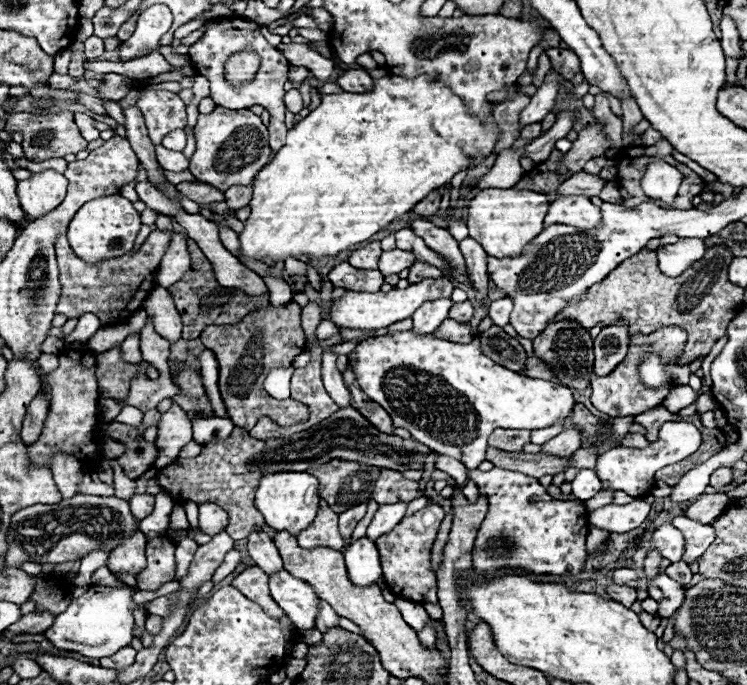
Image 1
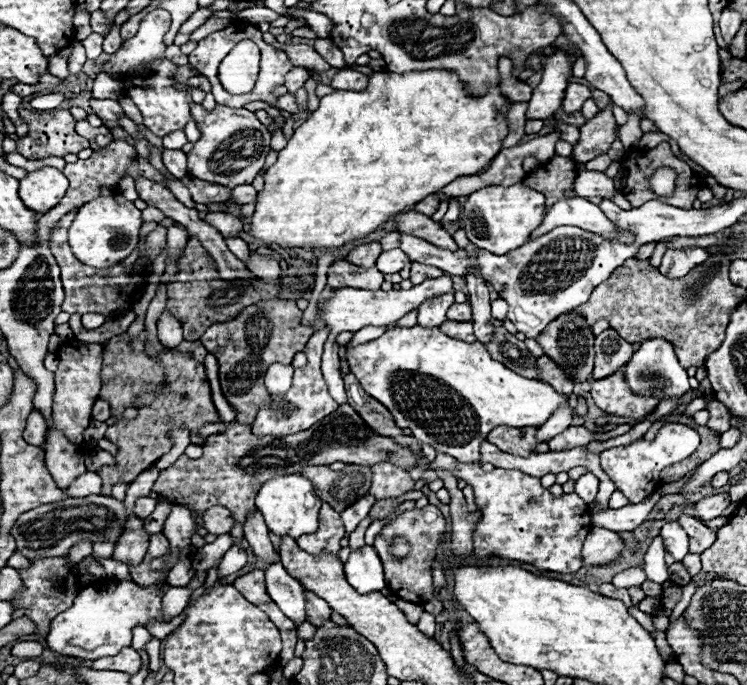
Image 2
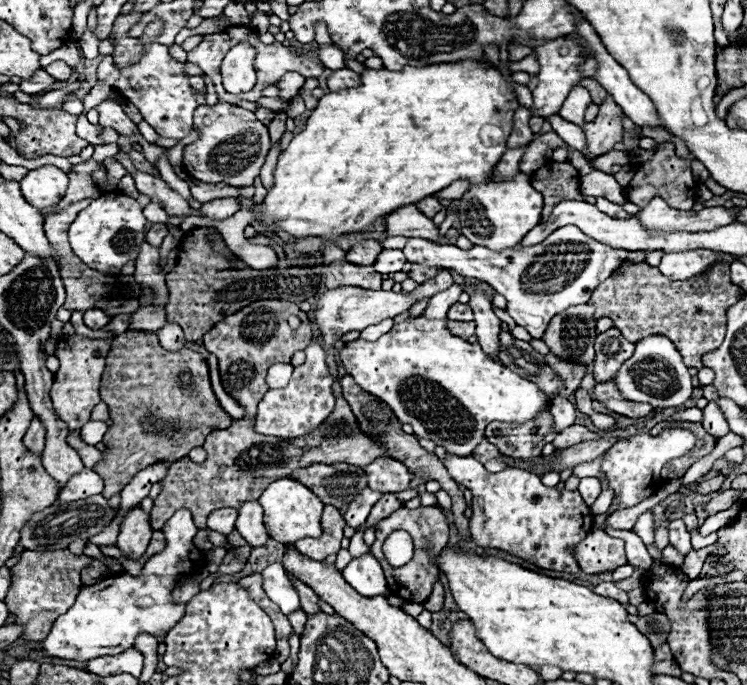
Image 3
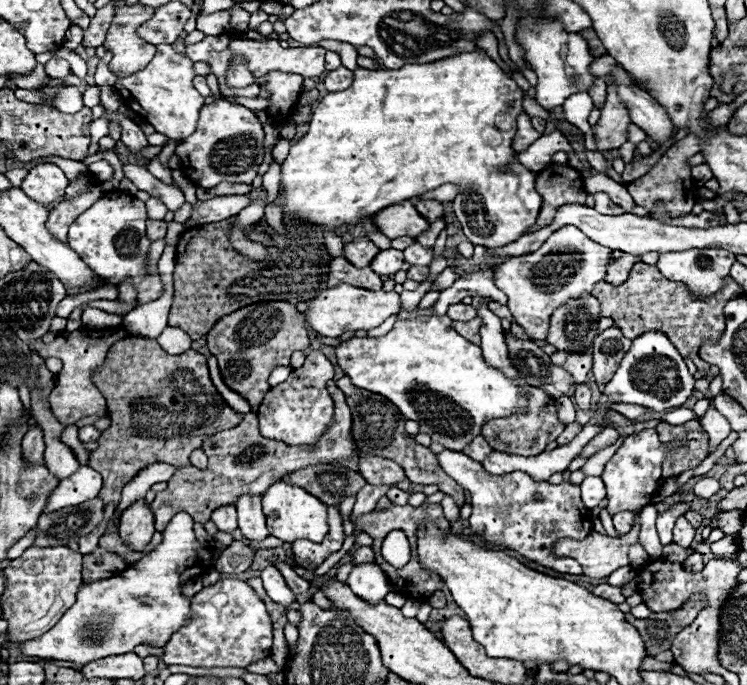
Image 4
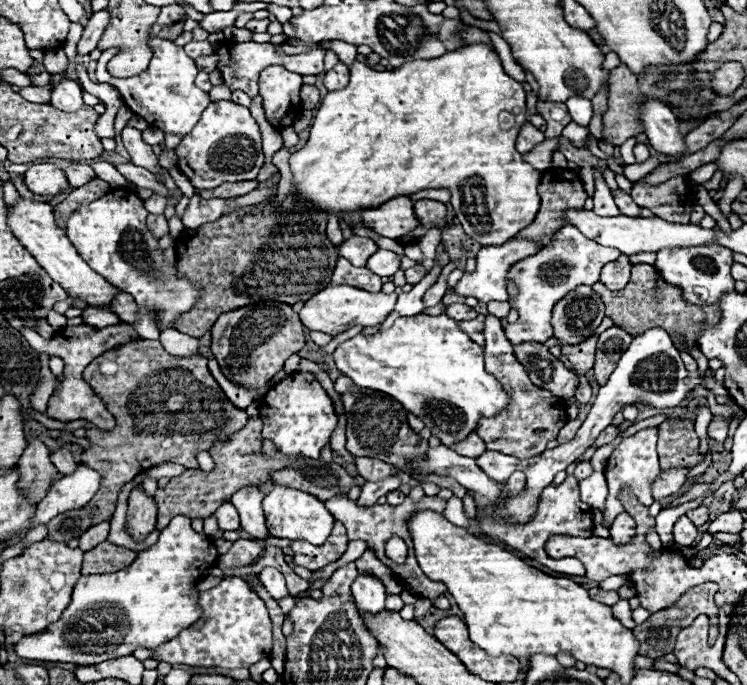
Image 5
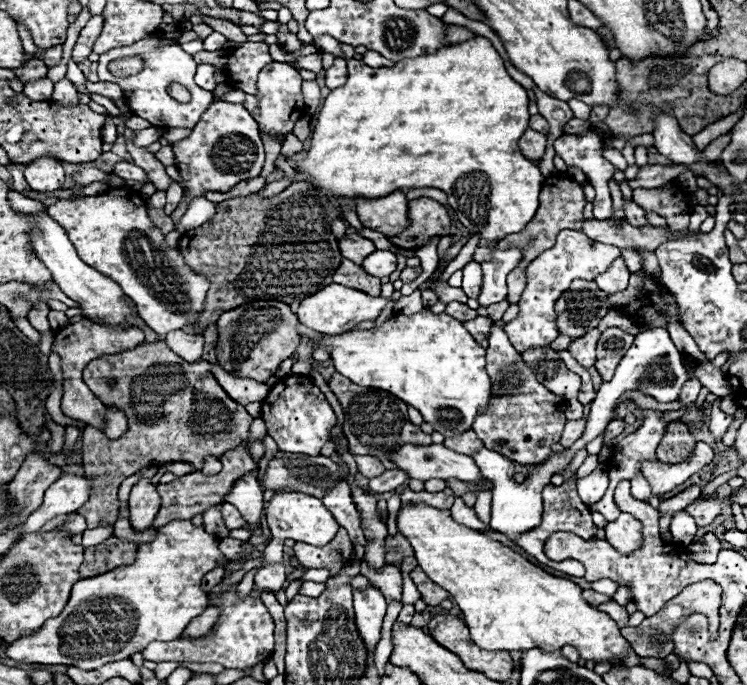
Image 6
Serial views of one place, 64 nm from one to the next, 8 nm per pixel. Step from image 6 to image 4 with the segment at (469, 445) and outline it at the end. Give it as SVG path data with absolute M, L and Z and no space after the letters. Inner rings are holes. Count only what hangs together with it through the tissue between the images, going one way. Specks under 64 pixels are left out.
M476 436L464 450L462 450L462 454L466 454L466 456L470 456L470 458L474 458L474 460L482 460L484 456L488 456L492 452L492 448L488 446L488 442L484 442L484 440L480 440L480 436Z

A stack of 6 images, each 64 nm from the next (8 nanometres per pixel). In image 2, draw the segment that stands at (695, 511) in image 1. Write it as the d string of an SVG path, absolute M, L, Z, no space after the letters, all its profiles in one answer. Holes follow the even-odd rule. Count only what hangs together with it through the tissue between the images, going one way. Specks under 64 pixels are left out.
M722 492L722 494L708 496L708 498L700 500L700 502L694 506L694 510L696 510L696 514L698 514L704 522L708 522L708 520L720 516L722 510L728 508L728 502L730 502L730 494L728 494L728 492Z

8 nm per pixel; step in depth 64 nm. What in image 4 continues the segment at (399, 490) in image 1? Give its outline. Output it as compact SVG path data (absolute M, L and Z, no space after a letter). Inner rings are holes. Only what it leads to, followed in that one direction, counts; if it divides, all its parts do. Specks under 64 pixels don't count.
M378 456L362 458L358 462L358 468L360 468L360 474L364 476L364 480L370 484L398 484L406 478L404 470L396 462L384 460Z

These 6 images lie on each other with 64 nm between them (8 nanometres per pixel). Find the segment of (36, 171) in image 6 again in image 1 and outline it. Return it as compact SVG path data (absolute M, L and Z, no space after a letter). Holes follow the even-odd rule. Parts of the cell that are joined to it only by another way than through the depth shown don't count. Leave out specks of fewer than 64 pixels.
M54 170L36 172L26 180L18 182L18 198L22 210L30 220L36 220L54 210L66 196L68 180L64 174Z

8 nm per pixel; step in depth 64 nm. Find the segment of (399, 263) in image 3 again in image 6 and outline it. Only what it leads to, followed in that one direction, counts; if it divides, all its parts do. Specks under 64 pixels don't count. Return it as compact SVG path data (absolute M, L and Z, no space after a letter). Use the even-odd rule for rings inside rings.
M376 250L370 256L366 256L366 260L362 262L362 268L370 272L370 276L386 278L396 270L396 256L388 250Z

